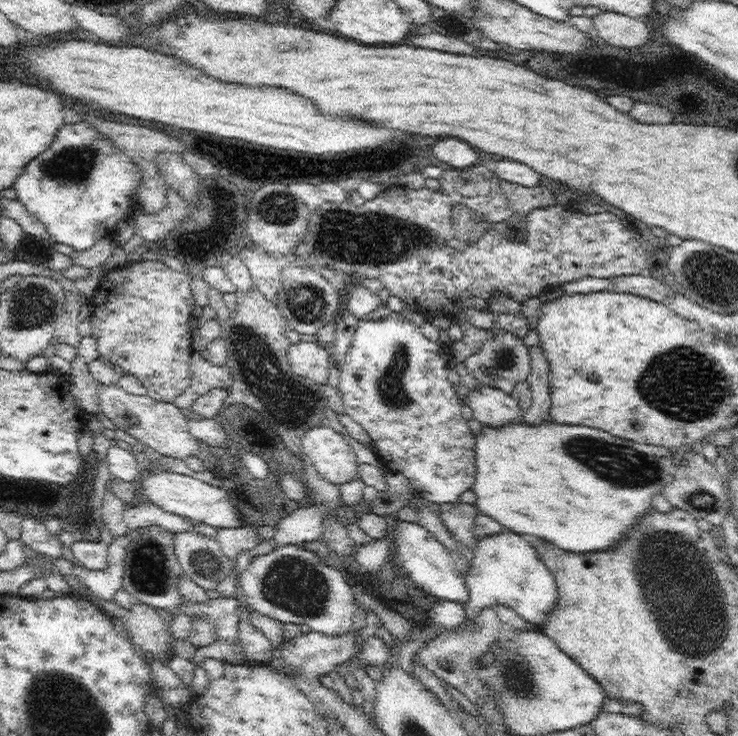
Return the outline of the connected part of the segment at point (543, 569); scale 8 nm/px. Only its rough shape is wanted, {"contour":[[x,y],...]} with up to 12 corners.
{"contour":[[512,530],[481,538],[465,568],[466,621],[502,604],[543,624],[554,575]]}

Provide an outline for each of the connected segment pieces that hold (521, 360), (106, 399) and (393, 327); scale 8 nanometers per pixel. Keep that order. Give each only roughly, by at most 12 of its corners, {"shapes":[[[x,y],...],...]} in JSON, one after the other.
{"shapes":[[[504,333],[465,360],[481,386],[511,394],[531,371],[529,349]],[[99,383],[98,402],[117,428],[146,447],[197,455],[188,413],[174,402]],[[362,319],[337,384],[414,493],[473,490],[475,435],[448,351]]]}

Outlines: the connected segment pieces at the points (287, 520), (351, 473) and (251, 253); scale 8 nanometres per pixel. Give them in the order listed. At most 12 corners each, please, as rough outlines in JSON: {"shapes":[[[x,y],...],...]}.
{"shapes":[[[298,507],[277,523],[271,538],[280,548],[318,540],[324,514]],[[323,423],[301,438],[301,452],[337,485],[357,476],[356,454]],[[240,248],[254,288],[277,304],[282,258]]]}

